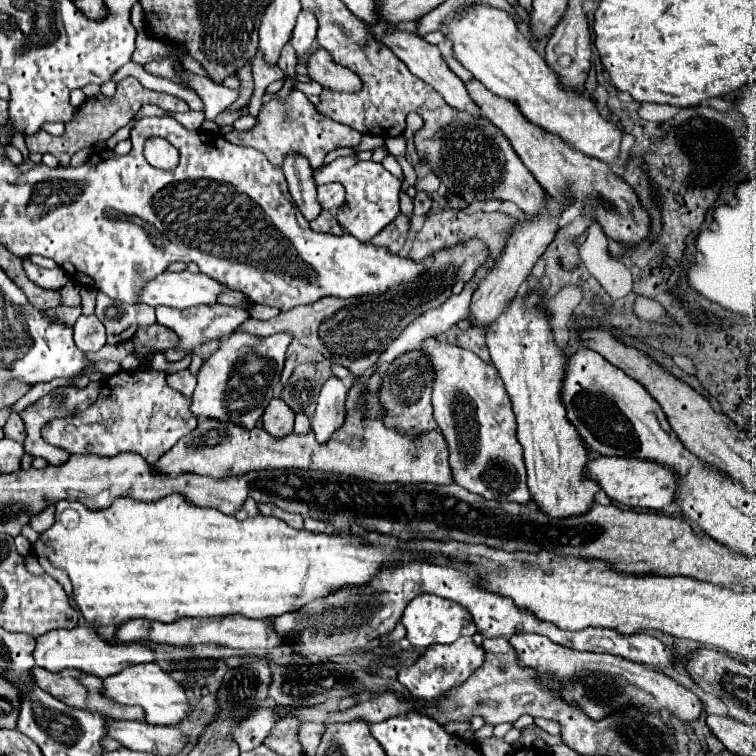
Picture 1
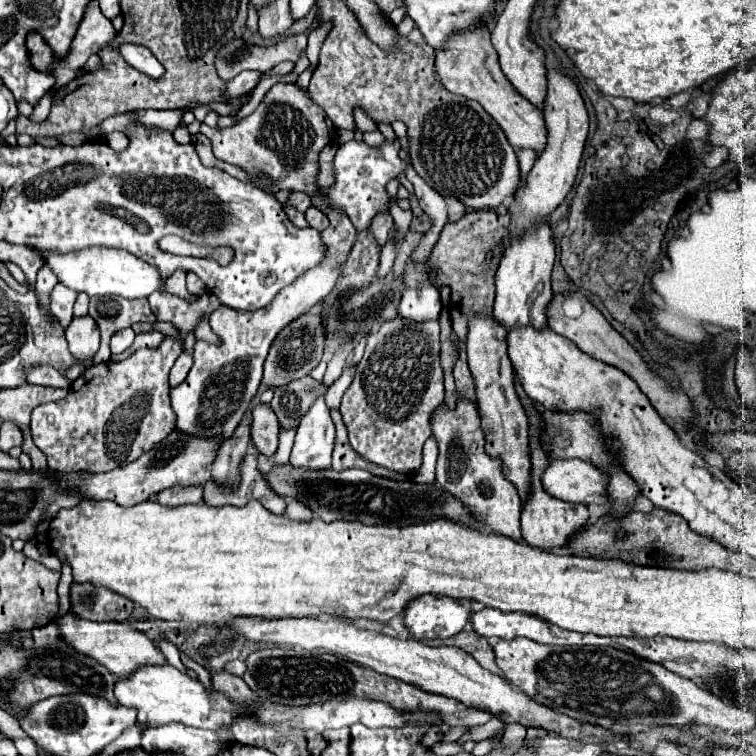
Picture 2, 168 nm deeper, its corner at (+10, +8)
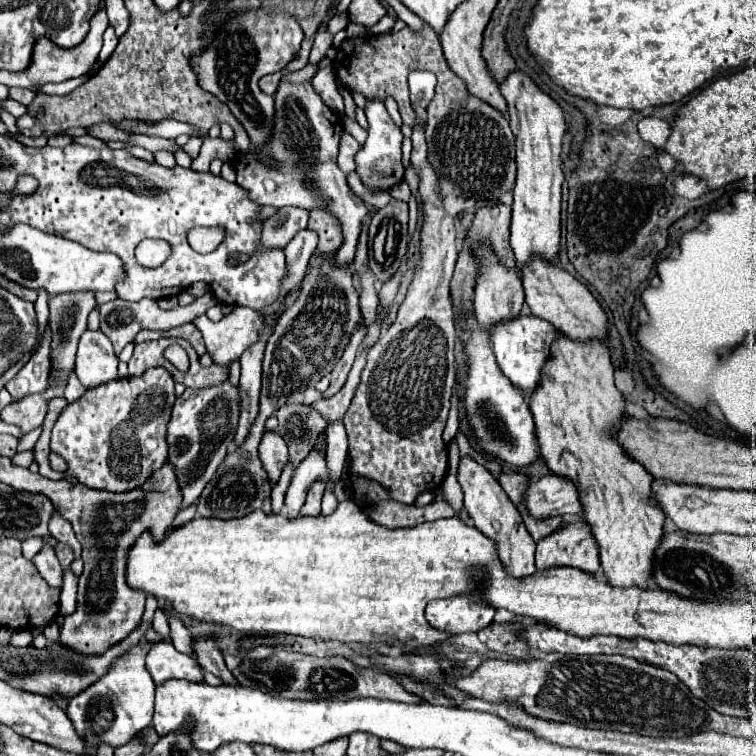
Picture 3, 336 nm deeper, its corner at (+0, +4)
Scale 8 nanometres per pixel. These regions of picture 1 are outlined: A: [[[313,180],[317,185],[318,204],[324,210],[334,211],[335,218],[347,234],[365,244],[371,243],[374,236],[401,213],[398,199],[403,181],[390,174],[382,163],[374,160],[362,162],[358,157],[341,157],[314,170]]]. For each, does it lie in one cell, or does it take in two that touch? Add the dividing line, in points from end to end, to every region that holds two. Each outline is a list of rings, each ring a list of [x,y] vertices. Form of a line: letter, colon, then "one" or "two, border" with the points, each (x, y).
A: two, border (317, 185), (326, 182), (338, 182), (342, 186), (344, 201), (339, 208), (333, 210)

